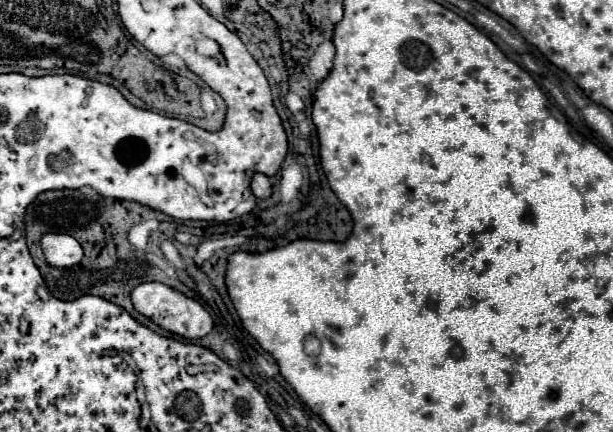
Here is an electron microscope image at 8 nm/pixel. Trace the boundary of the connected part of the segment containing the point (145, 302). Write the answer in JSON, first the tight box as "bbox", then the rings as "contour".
{"bbox":[132,281,212,339],"contour":[[[156,281],[140,283],[132,291],[132,303],[134,303],[138,313],[142,313],[144,317],[152,319],[156,325],[160,325],[166,331],[176,333],[184,339],[200,339],[200,337],[208,335],[210,329],[212,329],[212,317],[208,315],[208,311],[196,299],[190,299],[184,293],[172,289],[164,283],[156,283]]]}

